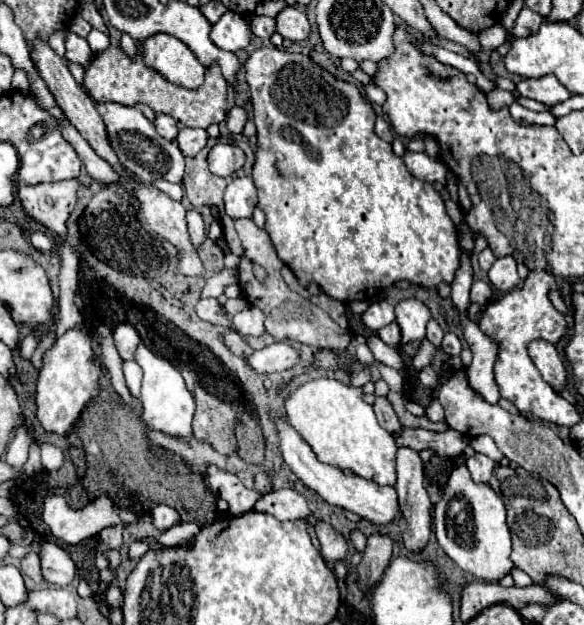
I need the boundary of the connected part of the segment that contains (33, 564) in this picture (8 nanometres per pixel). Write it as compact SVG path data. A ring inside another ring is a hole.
M29 552L27 556L21 558L21 572L27 574L29 578L33 578L37 584L43 582L41 572L39 572L39 556L35 552Z

